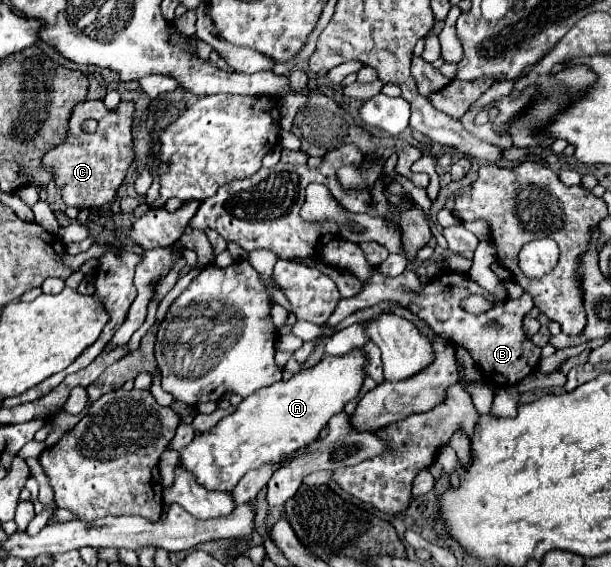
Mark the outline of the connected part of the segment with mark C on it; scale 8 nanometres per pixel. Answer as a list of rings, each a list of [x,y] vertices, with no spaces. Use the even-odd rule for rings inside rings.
[[[81,101],[73,107],[65,141],[51,147],[43,155],[43,169],[53,173],[55,185],[65,205],[93,209],[111,203],[115,199],[115,193],[121,181],[125,179],[131,161],[135,159],[131,137],[133,117],[135,117],[133,101],[121,101],[115,109],[107,109],[103,101]],[[85,119],[99,121],[95,133],[89,135],[81,129],[81,123]]]

